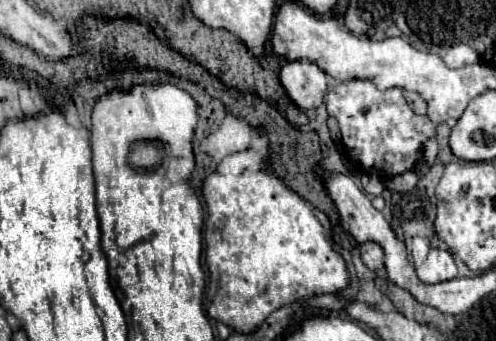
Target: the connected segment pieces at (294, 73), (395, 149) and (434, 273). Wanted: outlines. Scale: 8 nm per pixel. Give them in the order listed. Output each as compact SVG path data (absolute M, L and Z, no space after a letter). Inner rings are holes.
M288 61L282 65L280 79L286 87L286 93L300 109L308 111L322 105L328 87L328 75L316 63Z
M350 79L338 83L326 95L328 113L334 113L342 131L342 143L352 145L348 155L358 159L364 171L370 175L392 177L406 171L414 171L424 159L424 141L436 137L436 125L428 115L418 115L410 109L402 95L402 89L380 91L366 79Z
M430 249L428 259L416 269L416 273L424 283L440 283L446 279L454 279L458 275L458 269L448 251Z

